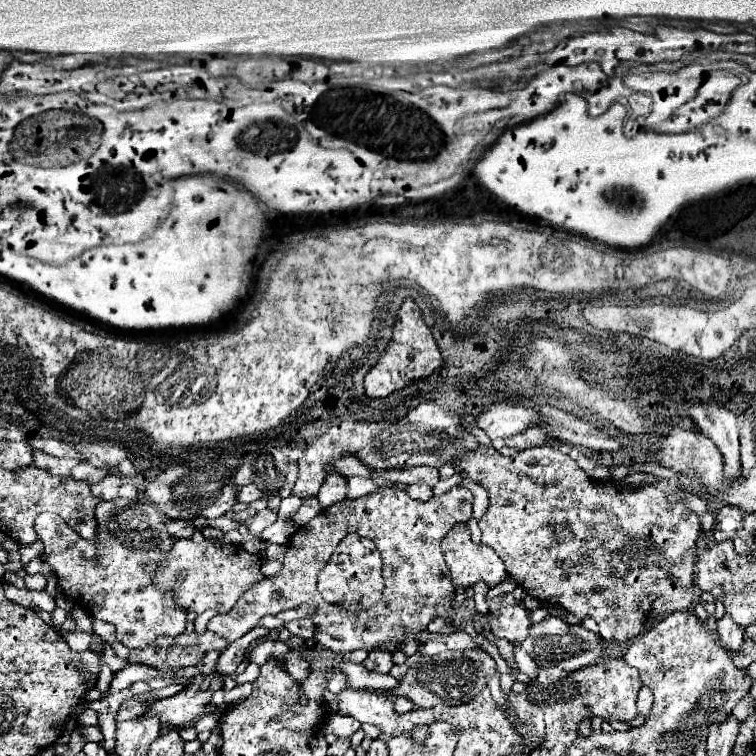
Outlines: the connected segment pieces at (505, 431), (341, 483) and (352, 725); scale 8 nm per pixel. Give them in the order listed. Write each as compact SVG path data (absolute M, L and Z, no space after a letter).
M493 403L477 419L477 427L483 429L491 439L505 439L517 435L537 423L539 411L535 407L525 407L521 403Z
M329 473L321 485L321 491L317 495L319 503L323 509L327 509L329 505L337 503L337 501L343 501L345 499L345 493L347 493L347 487L345 487L345 477L339 475L339 473Z
M329 715L323 721L323 733L333 733L341 739L351 739L351 735L361 727L359 721L353 721L351 717L345 715Z

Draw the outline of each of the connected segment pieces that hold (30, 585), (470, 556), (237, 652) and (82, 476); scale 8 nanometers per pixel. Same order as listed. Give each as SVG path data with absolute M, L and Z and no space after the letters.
M25 575L23 581L25 581L25 587L33 591L43 591L47 585L47 579L43 575Z
M459 523L447 533L443 539L443 553L455 587L467 587L477 581L485 581L489 587L495 587L507 577L503 569L505 565L493 549L471 541L471 529L467 523Z
M255 627L255 629L247 631L243 637L239 637L237 641L233 641L227 649L221 651L221 655L219 655L219 659L217 659L217 667L215 667L213 673L217 673L217 675L231 675L231 673L235 673L237 665L243 661L245 653L247 653L249 645L251 645L255 639L259 639L259 637L267 635L267 633L269 633L269 629Z
M79 463L77 467L73 467L71 475L75 479L79 479L79 481L85 481L87 485L93 485L93 483L99 483L107 475L107 471L105 469L97 469L97 467L89 465L89 463Z

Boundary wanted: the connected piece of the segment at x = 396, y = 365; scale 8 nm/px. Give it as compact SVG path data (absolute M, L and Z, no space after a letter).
M405 299L397 317L399 319L395 321L391 343L387 345L379 363L365 375L365 393L371 399L387 397L393 391L405 389L407 385L415 383L417 379L425 379L431 373L435 373L439 367L443 367L443 359L441 359L441 353L437 349L437 343L435 343L429 327L425 325L421 311L413 299Z

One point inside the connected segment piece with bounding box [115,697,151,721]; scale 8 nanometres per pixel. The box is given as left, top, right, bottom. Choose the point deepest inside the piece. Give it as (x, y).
(135, 706)

